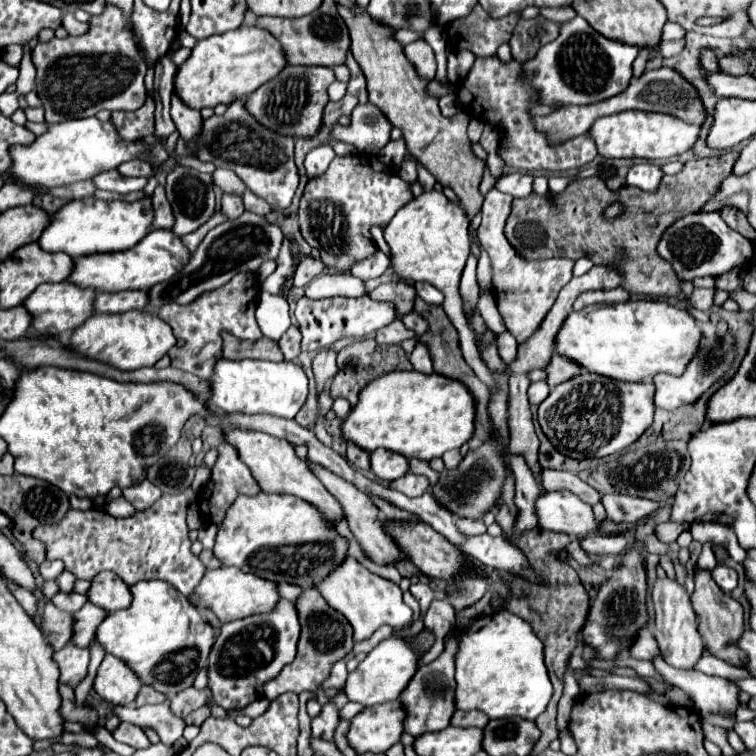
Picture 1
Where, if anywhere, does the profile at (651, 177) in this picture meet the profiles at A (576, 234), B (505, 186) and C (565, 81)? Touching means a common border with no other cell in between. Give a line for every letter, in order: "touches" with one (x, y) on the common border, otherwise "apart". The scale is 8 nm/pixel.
A: touches (644, 190)
B: apart
C: apart

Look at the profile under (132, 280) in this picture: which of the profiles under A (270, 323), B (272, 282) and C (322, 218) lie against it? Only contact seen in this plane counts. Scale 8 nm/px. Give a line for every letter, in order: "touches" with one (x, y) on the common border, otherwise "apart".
A: apart
B: apart
C: apart

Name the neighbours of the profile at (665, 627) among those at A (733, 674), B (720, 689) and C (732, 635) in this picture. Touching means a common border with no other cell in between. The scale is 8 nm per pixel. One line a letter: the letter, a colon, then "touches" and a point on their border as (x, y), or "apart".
A: touches (698, 661)
B: touches (672, 665)
C: touches (696, 622)

